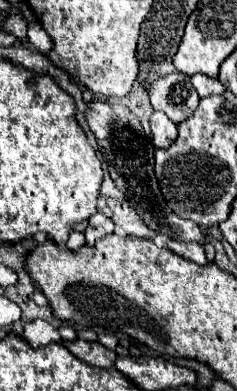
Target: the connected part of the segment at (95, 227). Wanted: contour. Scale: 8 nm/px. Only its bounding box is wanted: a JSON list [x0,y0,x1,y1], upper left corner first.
[84,212,114,246]

